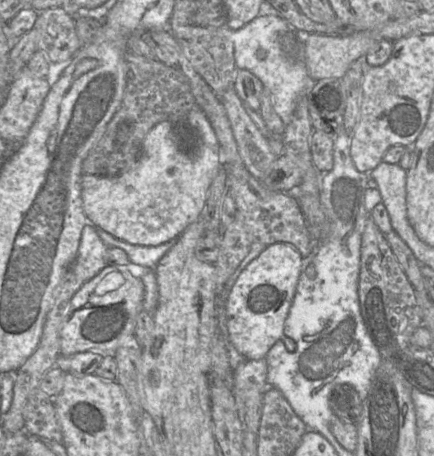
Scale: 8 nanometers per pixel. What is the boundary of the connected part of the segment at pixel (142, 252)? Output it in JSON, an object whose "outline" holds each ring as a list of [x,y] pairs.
{"outline":[[[96,227],[96,231],[107,246],[114,246],[124,250],[130,259],[130,265],[138,269],[155,268],[158,261],[165,255],[165,253],[174,245],[177,240],[172,239],[156,246],[136,245],[117,239],[101,228]]]}

